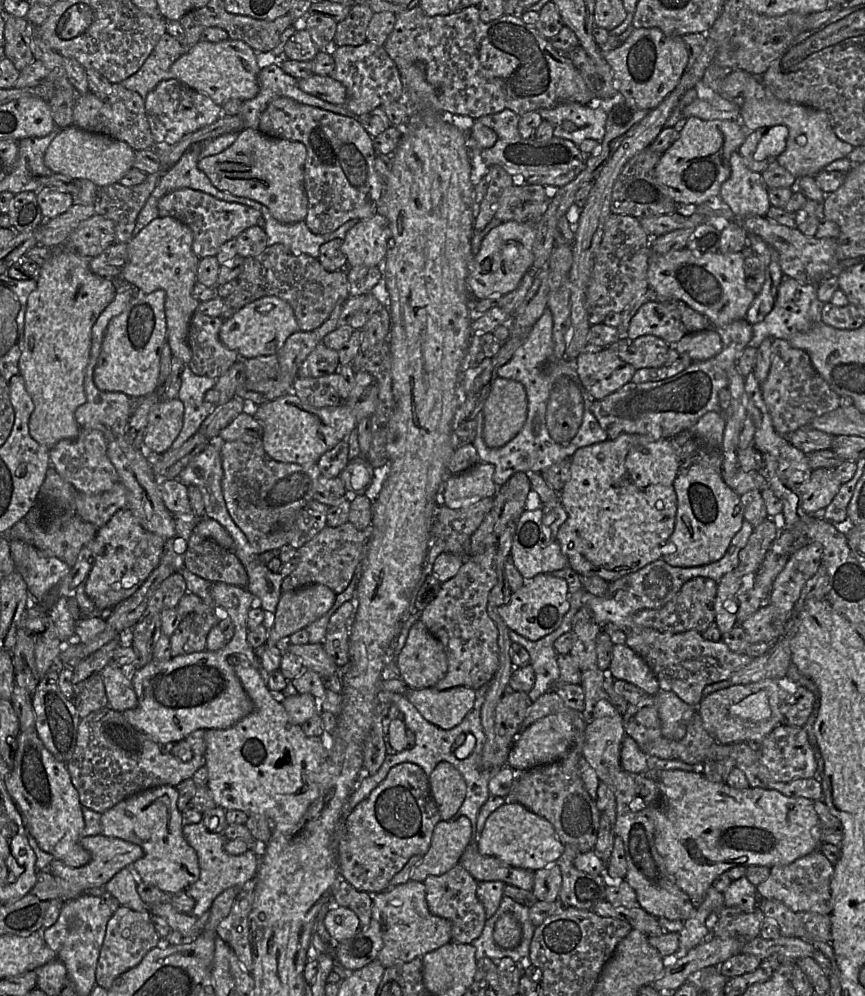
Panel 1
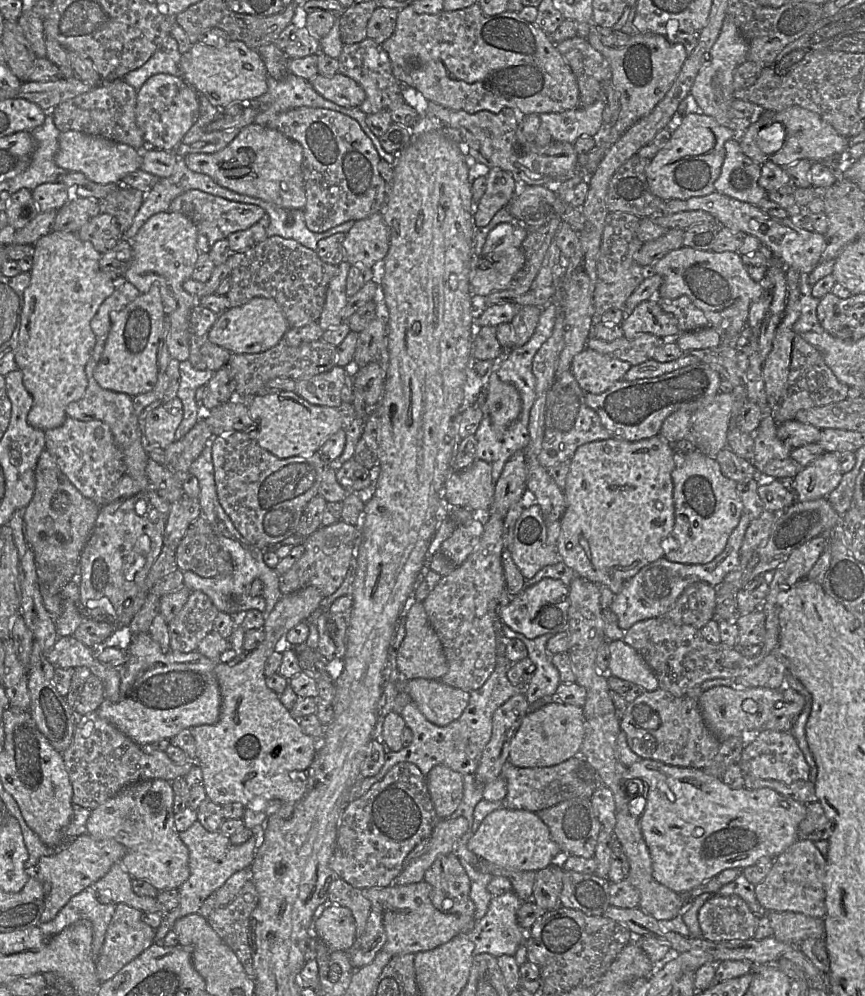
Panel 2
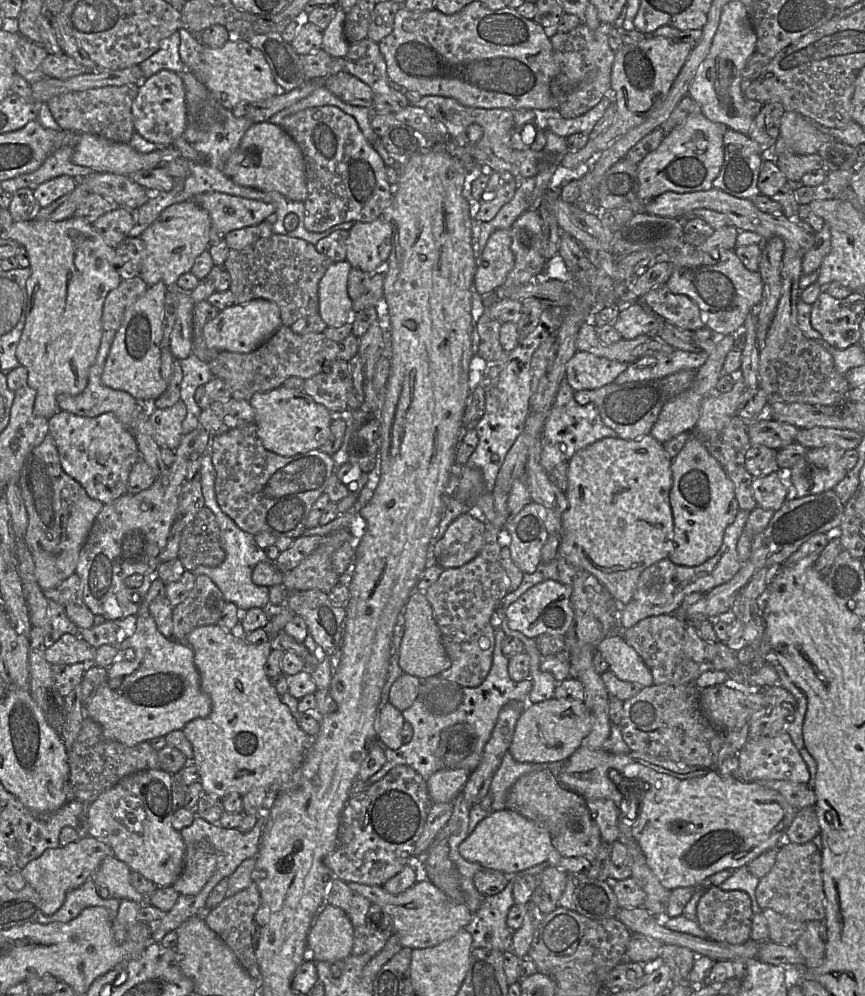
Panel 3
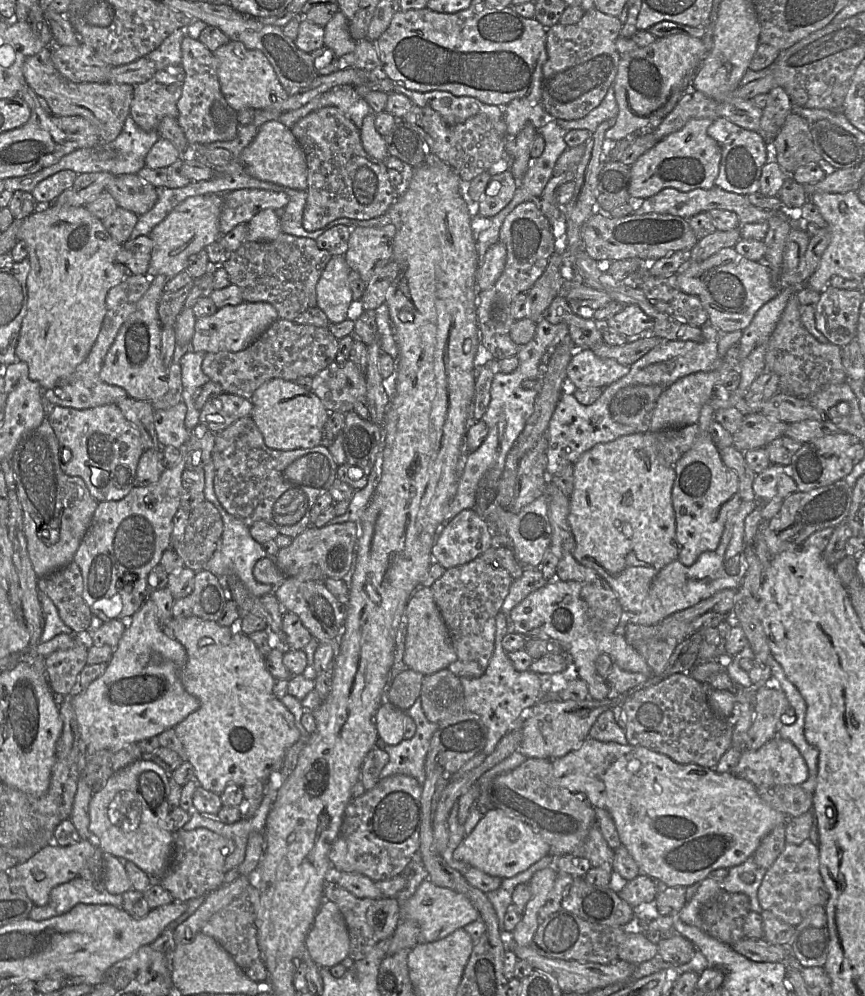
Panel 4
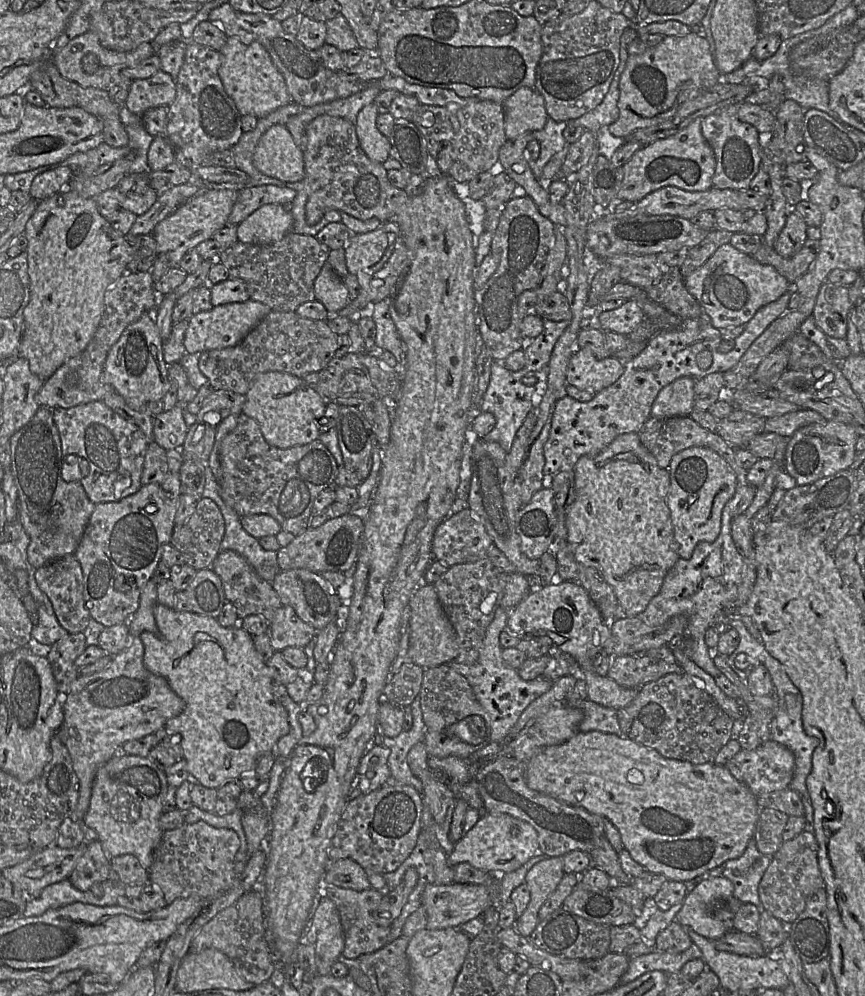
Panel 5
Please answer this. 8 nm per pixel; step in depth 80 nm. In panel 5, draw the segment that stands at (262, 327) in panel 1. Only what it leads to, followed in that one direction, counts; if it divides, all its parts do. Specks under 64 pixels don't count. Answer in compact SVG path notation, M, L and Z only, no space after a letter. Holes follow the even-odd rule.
M249 299L245 302L213 306L211 310L193 314L189 318L184 336L186 353L202 353L209 350L235 346L241 342L270 311L272 310L267 305Z

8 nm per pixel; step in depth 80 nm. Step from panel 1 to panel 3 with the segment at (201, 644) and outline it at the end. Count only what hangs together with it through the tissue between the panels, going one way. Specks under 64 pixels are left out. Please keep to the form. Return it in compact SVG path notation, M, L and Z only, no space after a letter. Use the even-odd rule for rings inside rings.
M204 574L196 576L189 595L173 608L172 638L186 642L188 634L199 626L216 624L226 603L218 586Z

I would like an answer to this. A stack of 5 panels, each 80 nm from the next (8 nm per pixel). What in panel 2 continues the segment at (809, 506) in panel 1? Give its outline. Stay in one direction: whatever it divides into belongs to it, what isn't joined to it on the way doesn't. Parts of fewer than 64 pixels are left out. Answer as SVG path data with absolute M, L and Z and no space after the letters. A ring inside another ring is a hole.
M825 452L786 484L794 491L797 501L812 501L827 497L837 488L842 476L840 455Z

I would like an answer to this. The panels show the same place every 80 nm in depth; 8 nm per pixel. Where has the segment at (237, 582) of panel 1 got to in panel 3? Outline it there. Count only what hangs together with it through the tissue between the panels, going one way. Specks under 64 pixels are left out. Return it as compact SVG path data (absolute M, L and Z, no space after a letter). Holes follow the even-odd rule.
M204 506L183 530L178 559L192 571L198 566L218 566L225 558L215 515Z

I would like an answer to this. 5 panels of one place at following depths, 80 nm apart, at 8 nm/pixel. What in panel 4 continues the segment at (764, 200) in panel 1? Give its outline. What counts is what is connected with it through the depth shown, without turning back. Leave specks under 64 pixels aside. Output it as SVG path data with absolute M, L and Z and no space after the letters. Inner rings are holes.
M723 117L713 120L707 129L707 134L720 145L722 150L719 174L714 185L741 195L758 192L762 167L771 159L770 146L760 134L741 128Z

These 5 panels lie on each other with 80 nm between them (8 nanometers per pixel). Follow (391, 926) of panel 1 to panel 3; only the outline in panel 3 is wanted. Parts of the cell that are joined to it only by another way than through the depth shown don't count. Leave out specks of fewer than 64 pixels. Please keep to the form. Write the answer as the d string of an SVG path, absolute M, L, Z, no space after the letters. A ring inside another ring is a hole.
M419 881L399 894L390 894L382 886L355 882L347 884L350 889L366 897L373 904L377 904L391 916L394 933L398 935L402 948L436 946L465 928L474 915L465 904L455 903L429 881Z

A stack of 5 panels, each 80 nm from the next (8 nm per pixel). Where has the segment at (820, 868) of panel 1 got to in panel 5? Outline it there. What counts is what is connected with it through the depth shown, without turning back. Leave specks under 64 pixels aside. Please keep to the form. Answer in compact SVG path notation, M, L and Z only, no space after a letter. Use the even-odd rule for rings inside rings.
M804 829L795 838L782 842L759 883L758 894L763 909L784 924L792 924L805 909L809 896L825 888L818 864L818 851L814 832Z

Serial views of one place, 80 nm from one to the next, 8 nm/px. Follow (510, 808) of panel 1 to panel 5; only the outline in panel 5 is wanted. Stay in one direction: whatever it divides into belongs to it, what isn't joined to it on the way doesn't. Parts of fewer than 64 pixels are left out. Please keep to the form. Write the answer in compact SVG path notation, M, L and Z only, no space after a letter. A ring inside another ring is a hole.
M484 813L475 826L455 843L447 861L452 867L467 862L492 874L505 874L517 870L538 852L537 831L529 823L505 813Z

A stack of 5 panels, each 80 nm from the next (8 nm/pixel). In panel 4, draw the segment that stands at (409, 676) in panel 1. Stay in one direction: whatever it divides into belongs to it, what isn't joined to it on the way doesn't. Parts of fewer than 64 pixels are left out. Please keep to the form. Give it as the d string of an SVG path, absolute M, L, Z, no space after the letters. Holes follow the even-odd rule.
M422 587L412 595L407 604L406 615L408 626L403 657L406 666L424 676L448 668L457 659L457 655L431 587Z

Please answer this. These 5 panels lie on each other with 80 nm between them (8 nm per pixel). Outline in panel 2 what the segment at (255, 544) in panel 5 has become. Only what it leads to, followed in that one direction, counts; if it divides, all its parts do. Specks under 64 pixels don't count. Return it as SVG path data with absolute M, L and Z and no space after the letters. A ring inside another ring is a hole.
M212 441L206 445L201 455L192 463L188 473L194 475L199 481L201 515L209 521L220 544L230 553L234 569L229 575L219 575L215 577L202 577L193 571L187 570L184 571L184 585L191 591L199 590L205 593L220 612L236 614L241 611L258 609L259 611L264 612L267 617L274 609L276 603L283 596L279 587L280 574L265 563L263 551L258 547L251 545L240 534L221 506L215 483L215 472L212 461ZM255 579L260 579L264 584L262 596L250 595L251 585Z

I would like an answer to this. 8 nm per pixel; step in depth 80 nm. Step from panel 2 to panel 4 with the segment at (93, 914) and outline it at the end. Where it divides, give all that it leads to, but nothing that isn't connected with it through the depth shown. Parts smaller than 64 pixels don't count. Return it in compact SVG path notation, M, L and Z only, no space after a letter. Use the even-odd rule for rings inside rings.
M77 877L66 883L57 885L50 892L49 902L44 906L32 908L29 918L42 921L69 912L74 906L85 904L110 904L121 907L122 894L111 894L106 889L99 892L94 883Z

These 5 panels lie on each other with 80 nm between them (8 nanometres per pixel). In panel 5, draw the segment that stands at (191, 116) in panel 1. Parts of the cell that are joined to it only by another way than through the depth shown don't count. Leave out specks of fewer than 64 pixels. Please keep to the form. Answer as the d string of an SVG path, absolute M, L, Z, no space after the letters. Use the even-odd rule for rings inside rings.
M162 70L149 78L133 80L125 105L130 112L142 116L147 110L170 106L176 96L176 80Z

